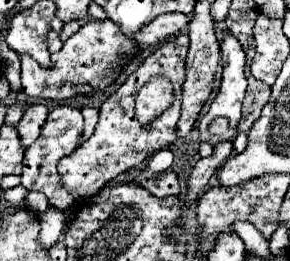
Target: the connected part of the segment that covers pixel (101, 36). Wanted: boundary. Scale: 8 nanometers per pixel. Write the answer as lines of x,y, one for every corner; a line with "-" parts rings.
91,19
65,41
61,51
51,55
51,67
43,69
35,59
21,55
23,93
27,93
27,97
31,99
43,101
59,101
65,97
73,97
77,93
95,95
97,91
103,91
117,79
117,73
121,71
119,57
123,53
129,55
133,49
135,49
133,43
119,31
119,27
113,21

